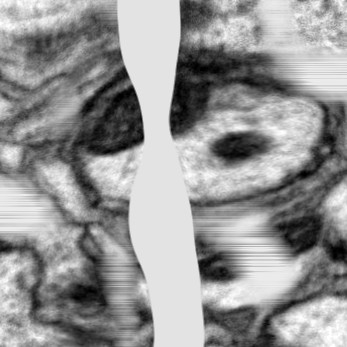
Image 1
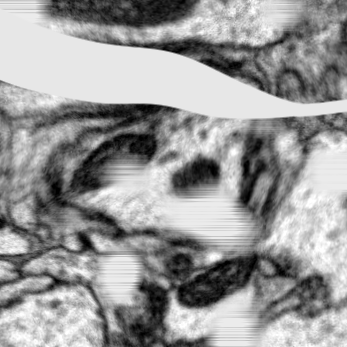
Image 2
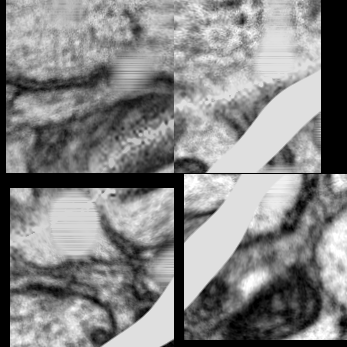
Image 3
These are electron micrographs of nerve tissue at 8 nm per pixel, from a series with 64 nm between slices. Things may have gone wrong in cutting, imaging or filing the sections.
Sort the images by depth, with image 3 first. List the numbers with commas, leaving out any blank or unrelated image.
3, 1, 2

